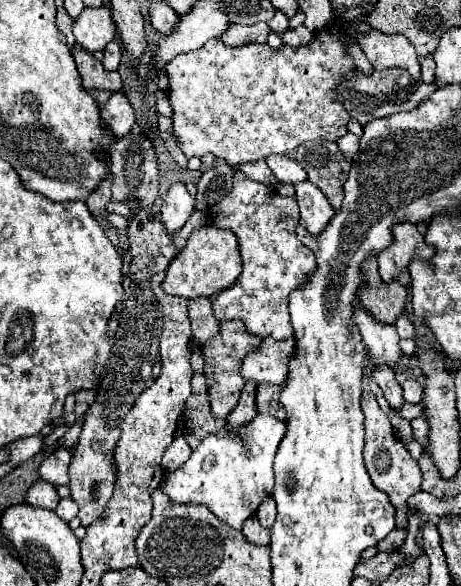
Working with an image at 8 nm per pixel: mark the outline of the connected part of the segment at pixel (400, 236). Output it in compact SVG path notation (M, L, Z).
M400 223L392 229L392 233L394 233L394 243L378 255L380 277L386 283L394 281L398 273L410 265L410 261L414 259L428 261L434 255L434 249L424 243L424 237L418 233L416 225Z

